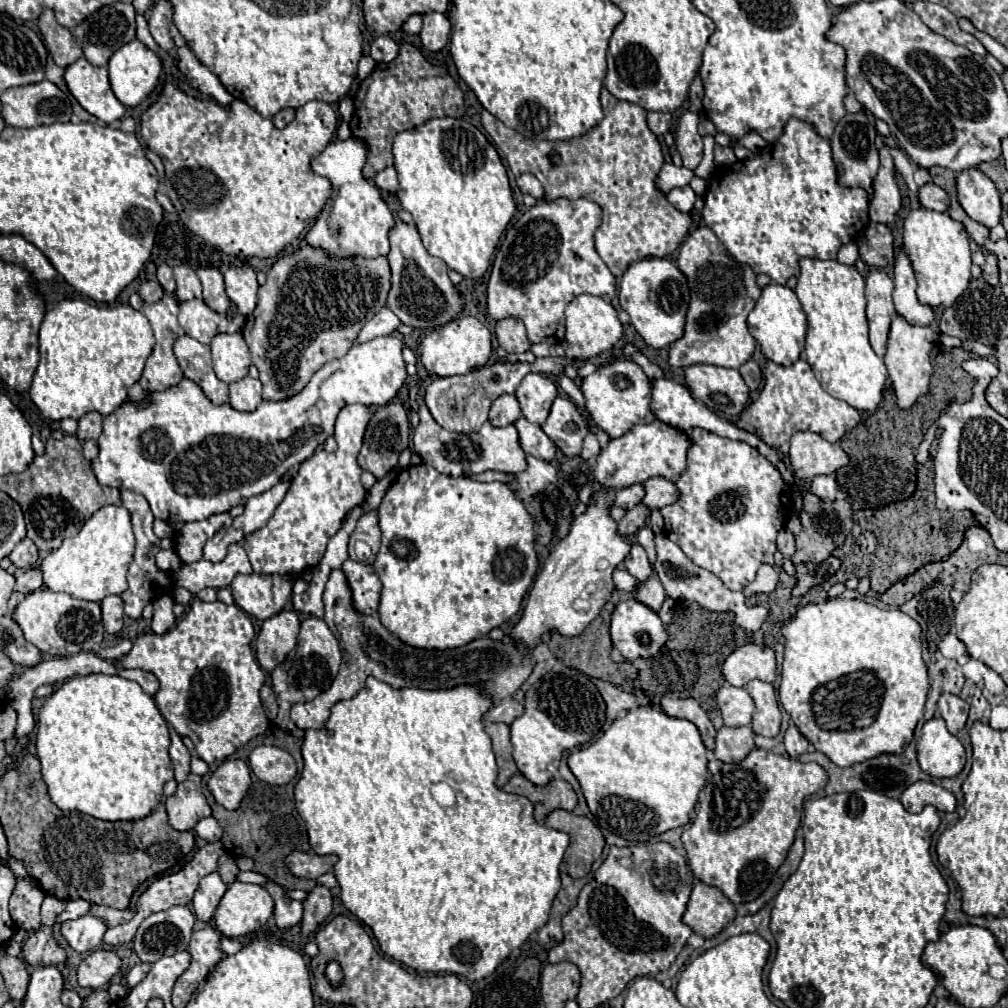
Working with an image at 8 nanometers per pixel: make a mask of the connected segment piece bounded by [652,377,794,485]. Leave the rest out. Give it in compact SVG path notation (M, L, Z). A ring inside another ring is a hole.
M662 377L662 379L654 379L654 381L652 381L652 413L654 413L654 417L656 417L658 421L664 421L664 423L668 423L668 425L672 425L672 427L676 427L676 429L680 429L680 431L688 431L688 429L692 429L692 427L700 427L700 429L712 431L714 435L720 435L720 437L746 441L748 445L756 447L756 449L760 451L760 455L764 455L764 457L780 471L782 479L784 479L788 485L794 485L794 475L788 471L788 467L784 465L784 461L782 461L782 457L778 455L776 449L768 447L768 445L766 445L764 441L760 441L756 435L752 435L752 433L748 433L748 431L736 427L734 423L730 423L730 421L718 417L718 415L716 415L714 411L710 411L704 403L694 401L692 395L690 395L690 391L688 391L684 385L676 383L676 381L672 381L672 379L664 379L664 377Z

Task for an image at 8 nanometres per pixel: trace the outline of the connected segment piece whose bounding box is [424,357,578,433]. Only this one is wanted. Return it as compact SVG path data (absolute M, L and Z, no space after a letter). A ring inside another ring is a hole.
M544 357L532 363L494 363L492 367L470 371L468 375L442 377L428 385L424 403L428 405L436 423L442 425L444 429L456 433L474 433L488 419L488 409L492 401L504 393L514 393L516 387L520 385L520 379L524 379L528 371L540 371L542 375L560 375L570 361L578 363L578 359L570 359L570 357Z

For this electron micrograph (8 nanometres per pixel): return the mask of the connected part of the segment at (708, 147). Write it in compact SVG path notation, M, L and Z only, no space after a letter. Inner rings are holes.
M707 135L703 137L703 158L700 165L696 168L697 172L700 172L701 178L710 179L714 173L714 146L713 136Z

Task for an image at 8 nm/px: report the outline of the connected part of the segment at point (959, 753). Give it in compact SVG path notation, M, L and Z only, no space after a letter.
M940 717L924 723L916 751L922 771L932 777L956 777L966 763L964 745L946 729Z

